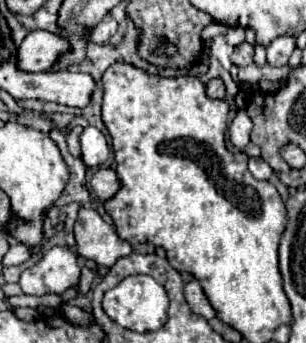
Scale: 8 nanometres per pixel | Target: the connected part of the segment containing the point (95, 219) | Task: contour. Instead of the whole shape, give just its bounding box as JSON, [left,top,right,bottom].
[75,206,133,268]

